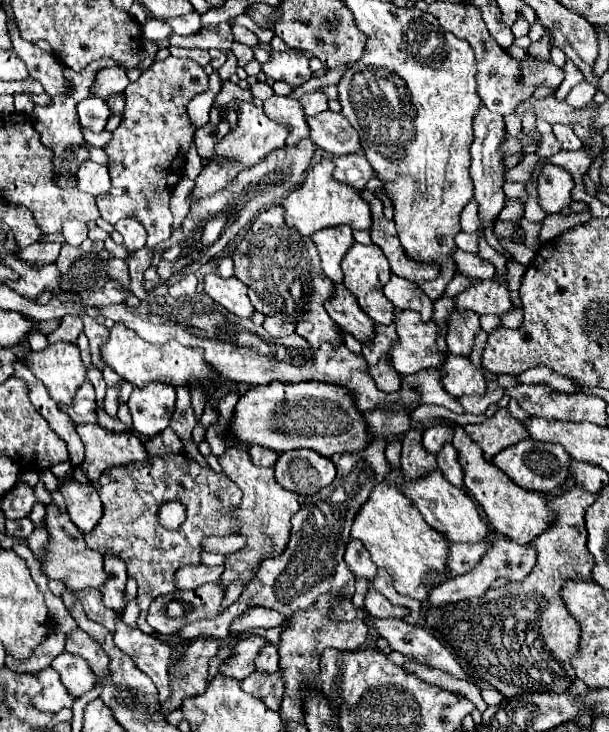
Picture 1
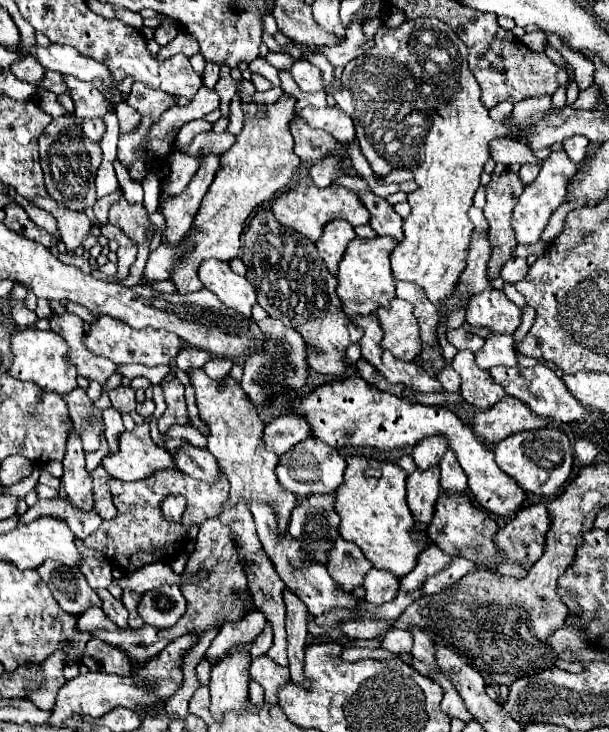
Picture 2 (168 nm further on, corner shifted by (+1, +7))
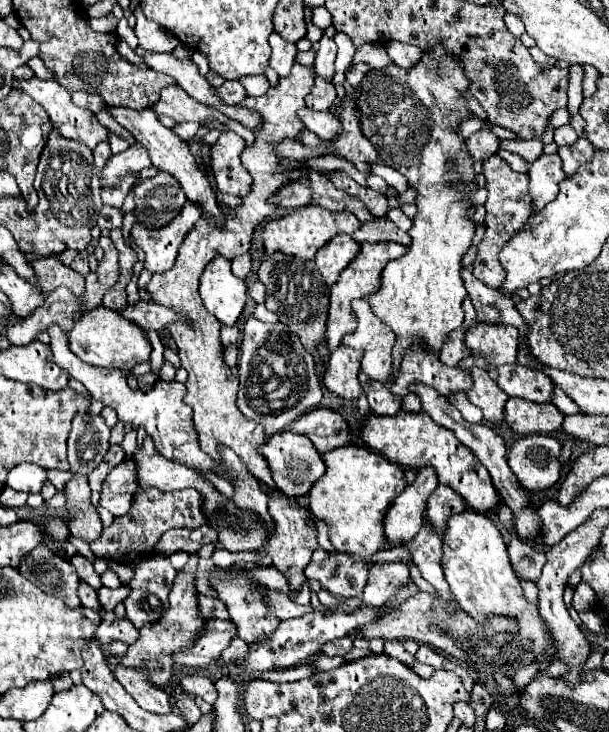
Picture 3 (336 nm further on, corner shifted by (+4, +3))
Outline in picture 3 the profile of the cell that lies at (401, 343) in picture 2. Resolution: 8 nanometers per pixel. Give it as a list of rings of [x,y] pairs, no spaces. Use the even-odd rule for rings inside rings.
[[[354,300],[352,312],[358,320],[358,326],[352,334],[342,338],[344,346],[350,346],[362,352],[360,370],[378,382],[388,382],[392,370],[392,344],[396,336],[384,328],[384,322],[372,312],[368,300]]]

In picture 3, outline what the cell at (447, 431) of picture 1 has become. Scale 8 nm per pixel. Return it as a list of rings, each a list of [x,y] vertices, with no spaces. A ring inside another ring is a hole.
[[[420,468],[414,484],[394,500],[384,518],[384,536],[390,546],[406,546],[422,528],[426,502],[436,490],[438,480],[432,468]]]

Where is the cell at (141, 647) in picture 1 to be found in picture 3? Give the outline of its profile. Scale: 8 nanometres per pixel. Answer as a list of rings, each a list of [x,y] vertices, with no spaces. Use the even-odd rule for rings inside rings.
[[[80,582],[80,586],[78,586],[78,598],[80,598],[82,606],[100,612],[100,602],[96,600],[96,590],[92,590],[88,584]]]

